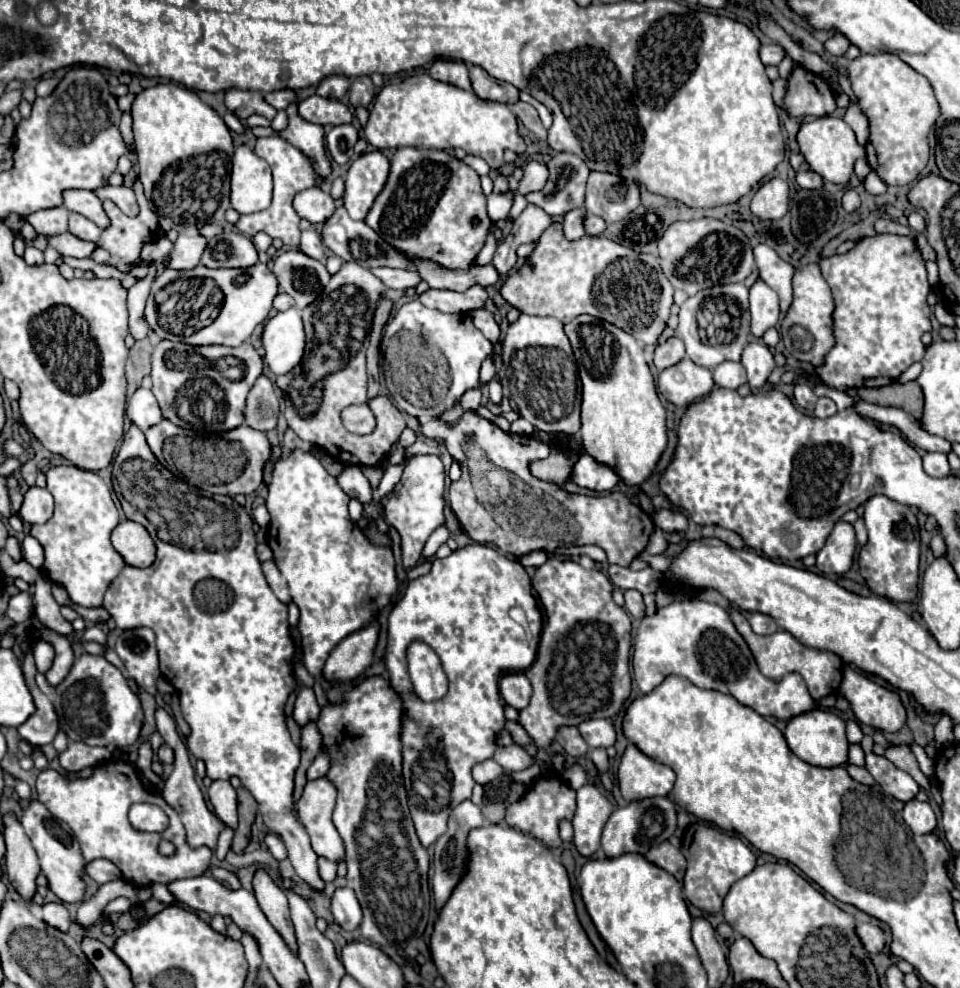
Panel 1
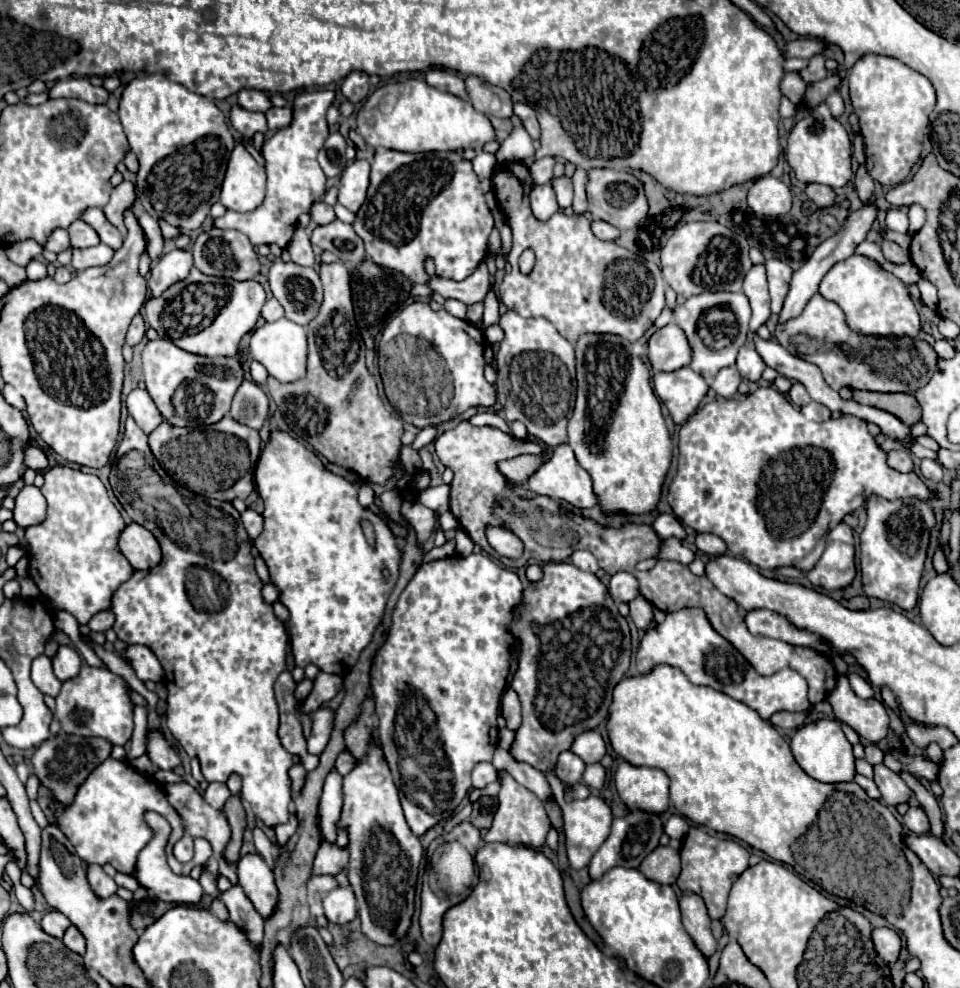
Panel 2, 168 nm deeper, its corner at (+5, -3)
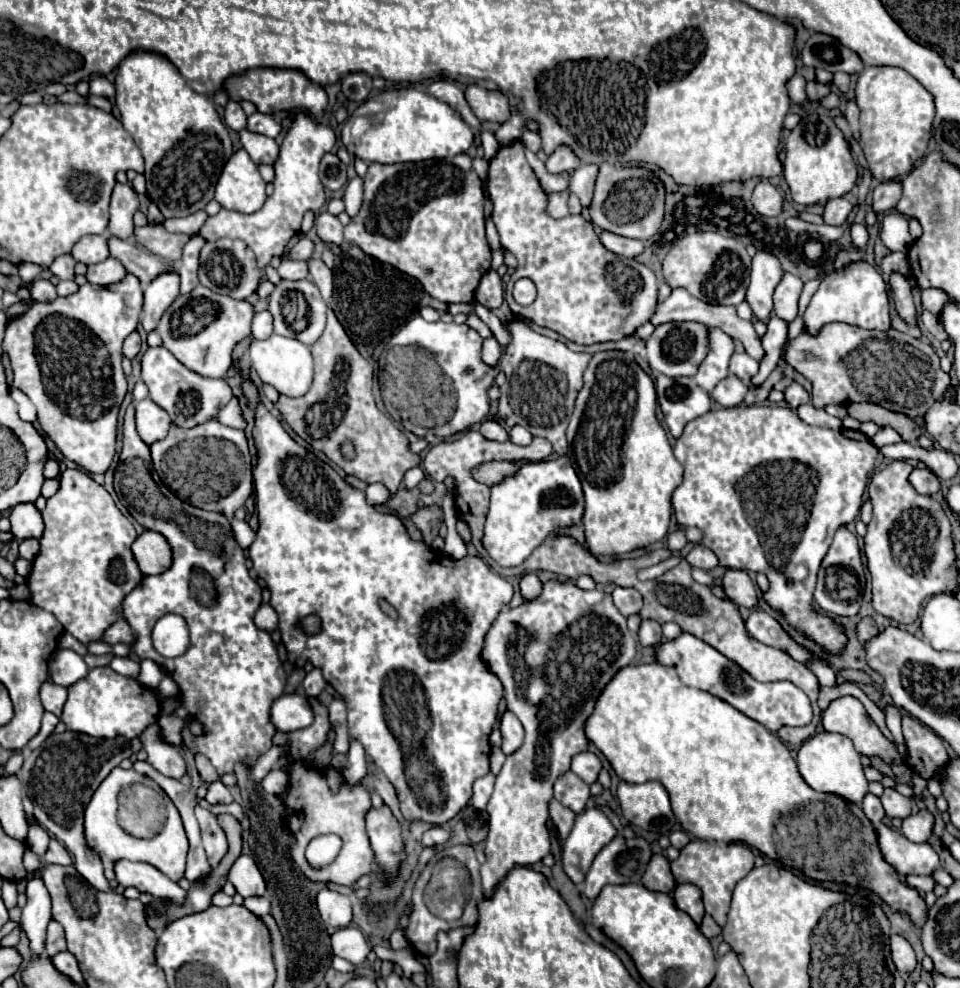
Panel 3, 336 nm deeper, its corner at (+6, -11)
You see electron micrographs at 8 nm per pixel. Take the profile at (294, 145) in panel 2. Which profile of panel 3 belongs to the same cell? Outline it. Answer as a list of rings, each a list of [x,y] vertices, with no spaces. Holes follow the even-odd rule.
[[[297,112],[291,120],[287,136],[279,146],[279,156],[273,164],[275,168],[275,190],[265,200],[263,208],[253,214],[239,214],[231,210],[221,210],[217,216],[207,218],[201,226],[199,236],[205,240],[219,240],[219,238],[239,238],[249,244],[249,248],[257,256],[257,264],[265,268],[273,256],[281,256],[285,244],[301,230],[301,220],[307,210],[315,214],[325,204],[325,190],[319,180],[319,162],[325,152],[331,152],[335,146],[335,134],[329,126],[315,122],[307,112]]]

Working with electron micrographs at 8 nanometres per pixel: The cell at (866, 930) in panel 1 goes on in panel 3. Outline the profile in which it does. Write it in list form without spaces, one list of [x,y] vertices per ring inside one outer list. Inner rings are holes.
[[[891,934],[891,960],[899,972],[911,972],[915,968],[915,952],[911,944],[899,934]]]

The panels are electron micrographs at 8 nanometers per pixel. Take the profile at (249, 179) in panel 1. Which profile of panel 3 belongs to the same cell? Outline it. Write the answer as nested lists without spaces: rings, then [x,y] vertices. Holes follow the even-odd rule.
[[[237,150],[219,176],[215,200],[227,210],[251,214],[263,206],[265,198],[265,180],[261,178],[257,164],[251,162],[245,150]]]

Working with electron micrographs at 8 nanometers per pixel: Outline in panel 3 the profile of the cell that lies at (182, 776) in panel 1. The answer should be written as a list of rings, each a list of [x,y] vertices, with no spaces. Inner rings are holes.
[[[195,806],[195,816],[197,816],[199,826],[201,826],[201,840],[203,840],[209,864],[215,868],[221,862],[221,858],[227,854],[227,850],[229,850],[225,832],[219,826],[217,816],[211,810]]]

